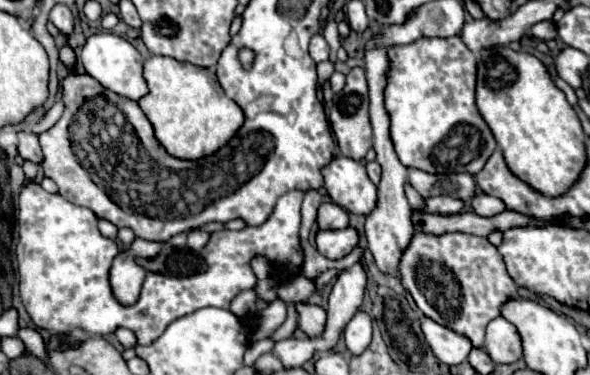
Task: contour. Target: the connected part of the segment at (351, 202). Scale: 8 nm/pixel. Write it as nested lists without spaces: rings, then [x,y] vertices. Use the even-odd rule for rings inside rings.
[[[335,157],[323,169],[323,177],[333,203],[349,213],[369,215],[377,207],[377,185],[367,177],[363,163],[349,157]]]

